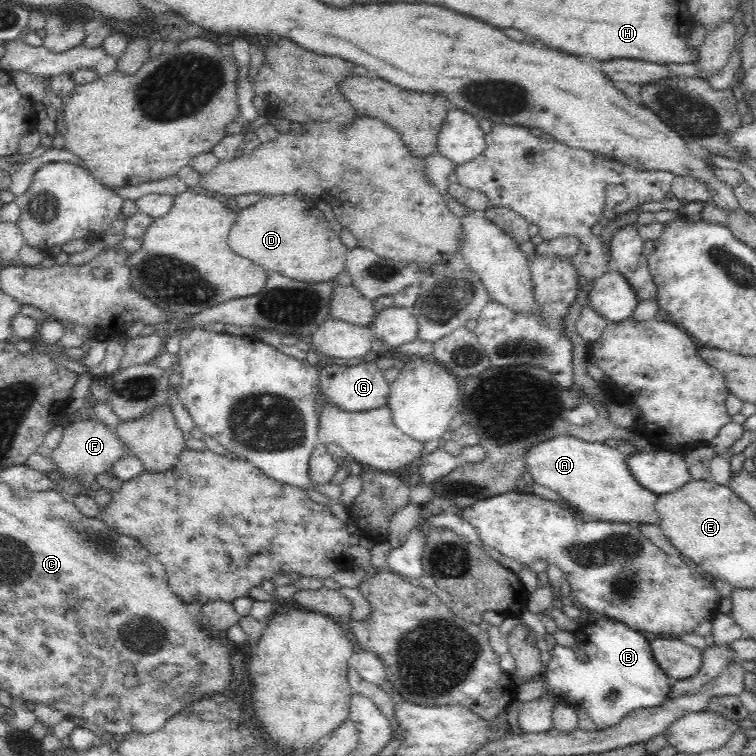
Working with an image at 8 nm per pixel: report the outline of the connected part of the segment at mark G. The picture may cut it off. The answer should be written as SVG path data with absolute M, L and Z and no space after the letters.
M375 362L358 364L358 366L326 366L319 370L319 384L322 392L336 407L347 412L368 412L387 405L390 385L386 383L385 374Z

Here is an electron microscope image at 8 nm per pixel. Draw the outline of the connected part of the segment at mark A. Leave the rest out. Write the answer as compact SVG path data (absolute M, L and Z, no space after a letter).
M556 435L529 446L524 453L524 463L534 483L558 493L576 510L588 512L602 521L628 524L658 522L656 502L659 495L638 484L626 465L624 454L616 447L605 443L589 443L572 435Z

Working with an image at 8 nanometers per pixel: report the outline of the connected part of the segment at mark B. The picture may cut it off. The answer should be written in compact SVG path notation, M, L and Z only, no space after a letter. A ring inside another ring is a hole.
M595 617L592 622L578 626L574 630L575 645L573 647L558 644L554 639L554 633L545 632L544 641L547 643L551 661L544 668L541 676L548 681L550 693L568 705L584 709L598 729L607 729L614 726L632 710L652 708L662 704L668 699L668 691L672 686L668 682L666 673L651 655L648 635L636 632L628 626L617 620L614 622L612 619ZM574 647L580 648L586 654L586 658L588 658L586 662L578 660ZM614 689L618 690L618 696L616 696L616 700L609 700L609 692Z

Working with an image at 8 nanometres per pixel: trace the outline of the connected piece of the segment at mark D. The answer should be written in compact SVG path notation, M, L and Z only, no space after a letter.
M265 195L246 209L237 212L235 221L227 234L230 250L250 262L262 267L266 272L274 271L282 276L308 283L330 282L345 270L349 249L342 244L338 234L332 231L330 221L318 207L299 195Z

